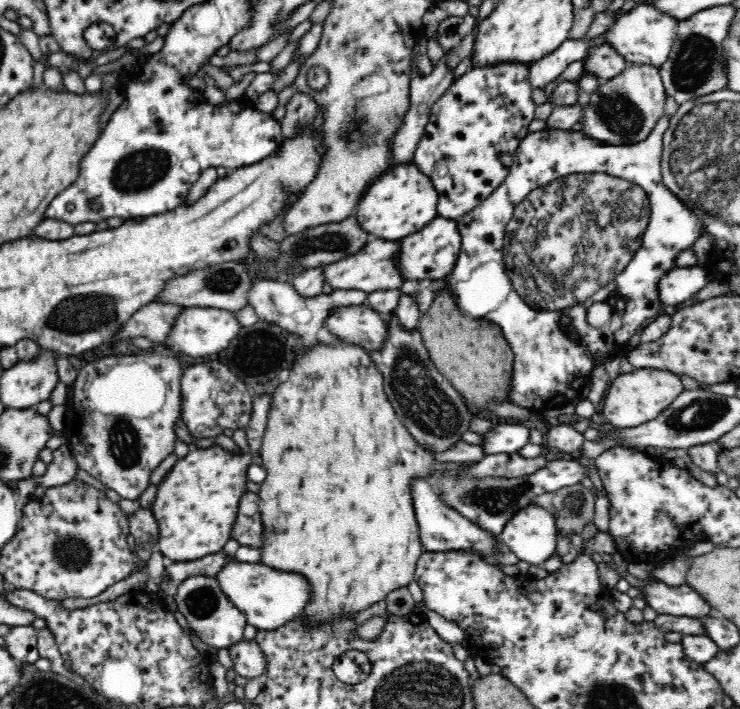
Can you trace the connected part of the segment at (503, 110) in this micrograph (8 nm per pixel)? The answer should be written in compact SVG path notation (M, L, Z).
M510 61L502 62L502 64L490 64L490 66L486 66L486 68L472 68L469 72L462 74L458 80L448 87L448 90L446 90L432 106L430 118L425 127L424 137L420 140L416 150L414 150L412 160L422 173L432 179L432 185L434 185L434 189L438 191L438 217L456 221L468 215L474 208L482 204L507 177L510 167L512 166L512 158L515 156L515 150L519 148L520 142L529 134L530 122L532 122L534 118L537 118L535 115L537 105L532 100L533 87L530 85L529 77L530 66L526 64L515 64Z

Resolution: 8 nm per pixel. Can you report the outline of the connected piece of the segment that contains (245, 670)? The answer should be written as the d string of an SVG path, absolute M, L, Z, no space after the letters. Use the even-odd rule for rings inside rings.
M243 638L227 649L233 662L232 674L250 680L264 674L267 669L267 658L256 641Z

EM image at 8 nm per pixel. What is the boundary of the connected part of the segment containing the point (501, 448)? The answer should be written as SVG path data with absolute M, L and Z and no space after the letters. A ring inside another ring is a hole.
M499 421L495 428L488 431L482 444L484 454L492 453L518 453L519 450L530 443L531 425L519 421Z

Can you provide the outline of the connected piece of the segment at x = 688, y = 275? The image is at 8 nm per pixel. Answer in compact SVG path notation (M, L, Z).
M700 263L689 267L675 266L658 280L658 295L664 305L686 305L694 294L712 281L708 269L704 269Z

